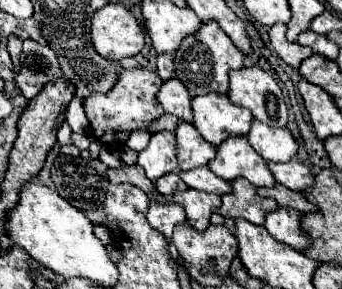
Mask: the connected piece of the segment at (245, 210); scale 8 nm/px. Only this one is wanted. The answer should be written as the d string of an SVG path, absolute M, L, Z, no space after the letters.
M245 178L233 180L233 192L223 196L223 204L219 206L221 216L229 218L245 218L251 224L263 224L269 212L275 212L279 204L271 198L261 198Z

